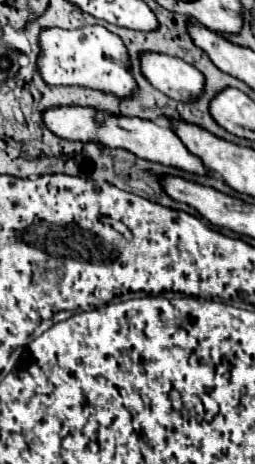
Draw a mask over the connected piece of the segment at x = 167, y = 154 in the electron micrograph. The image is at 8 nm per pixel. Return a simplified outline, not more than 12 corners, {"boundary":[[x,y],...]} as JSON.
{"boundary":[[49,107],[47,129],[121,147],[141,159],[207,173],[167,121]]}

